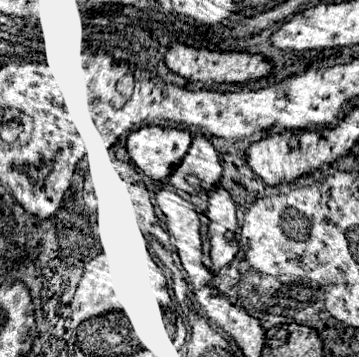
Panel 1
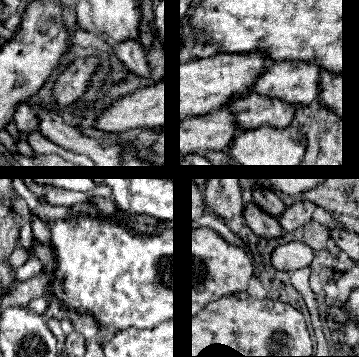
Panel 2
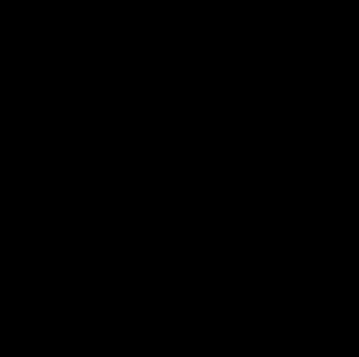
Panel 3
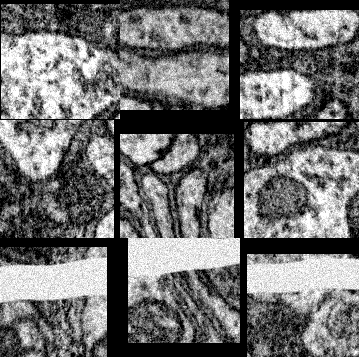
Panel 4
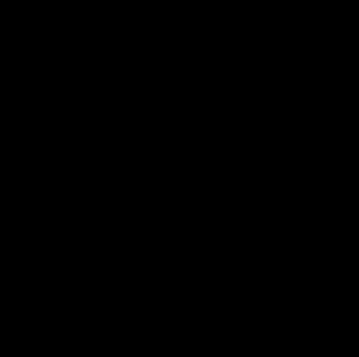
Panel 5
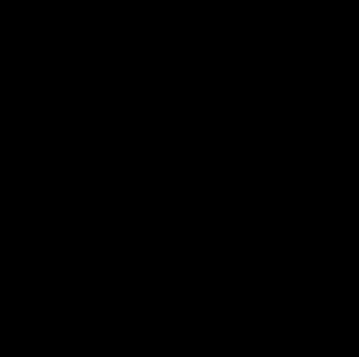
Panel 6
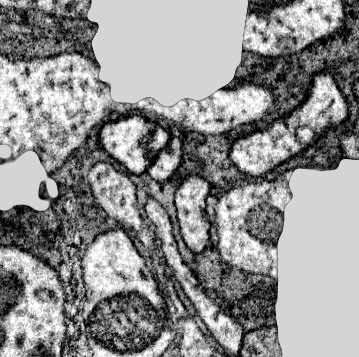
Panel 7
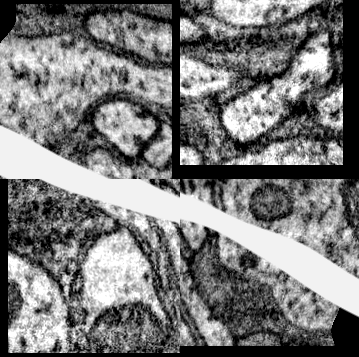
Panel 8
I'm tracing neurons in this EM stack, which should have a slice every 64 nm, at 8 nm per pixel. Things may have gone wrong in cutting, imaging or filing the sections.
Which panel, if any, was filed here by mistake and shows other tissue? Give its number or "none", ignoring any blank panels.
2

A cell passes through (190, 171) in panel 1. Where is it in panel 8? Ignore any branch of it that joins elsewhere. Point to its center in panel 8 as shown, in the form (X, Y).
(157, 154)

